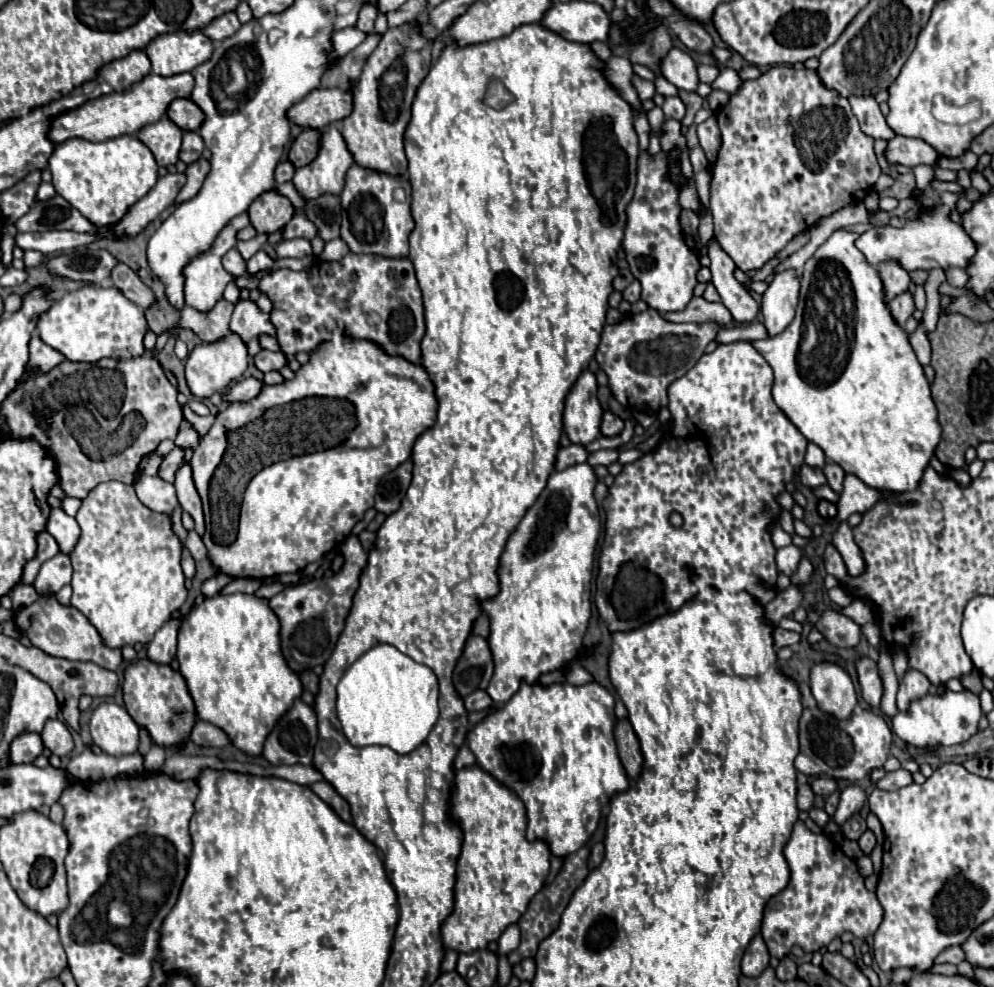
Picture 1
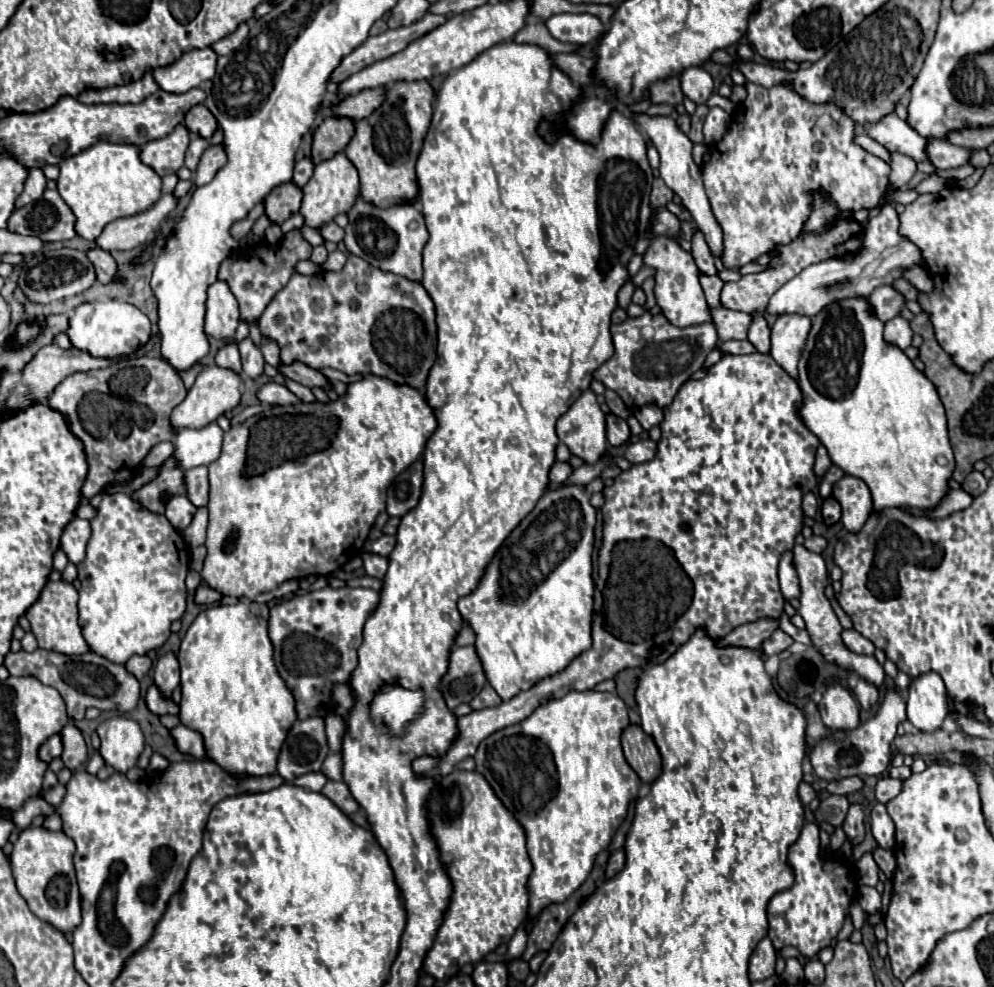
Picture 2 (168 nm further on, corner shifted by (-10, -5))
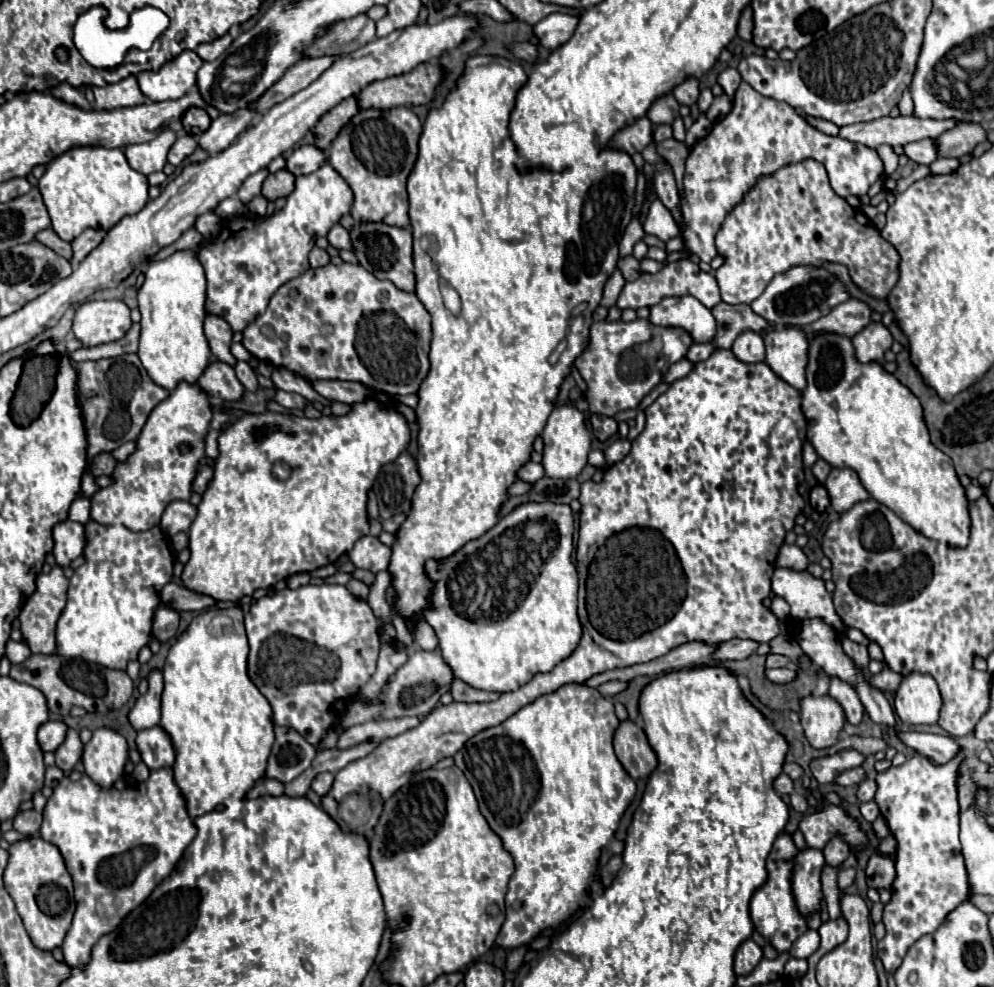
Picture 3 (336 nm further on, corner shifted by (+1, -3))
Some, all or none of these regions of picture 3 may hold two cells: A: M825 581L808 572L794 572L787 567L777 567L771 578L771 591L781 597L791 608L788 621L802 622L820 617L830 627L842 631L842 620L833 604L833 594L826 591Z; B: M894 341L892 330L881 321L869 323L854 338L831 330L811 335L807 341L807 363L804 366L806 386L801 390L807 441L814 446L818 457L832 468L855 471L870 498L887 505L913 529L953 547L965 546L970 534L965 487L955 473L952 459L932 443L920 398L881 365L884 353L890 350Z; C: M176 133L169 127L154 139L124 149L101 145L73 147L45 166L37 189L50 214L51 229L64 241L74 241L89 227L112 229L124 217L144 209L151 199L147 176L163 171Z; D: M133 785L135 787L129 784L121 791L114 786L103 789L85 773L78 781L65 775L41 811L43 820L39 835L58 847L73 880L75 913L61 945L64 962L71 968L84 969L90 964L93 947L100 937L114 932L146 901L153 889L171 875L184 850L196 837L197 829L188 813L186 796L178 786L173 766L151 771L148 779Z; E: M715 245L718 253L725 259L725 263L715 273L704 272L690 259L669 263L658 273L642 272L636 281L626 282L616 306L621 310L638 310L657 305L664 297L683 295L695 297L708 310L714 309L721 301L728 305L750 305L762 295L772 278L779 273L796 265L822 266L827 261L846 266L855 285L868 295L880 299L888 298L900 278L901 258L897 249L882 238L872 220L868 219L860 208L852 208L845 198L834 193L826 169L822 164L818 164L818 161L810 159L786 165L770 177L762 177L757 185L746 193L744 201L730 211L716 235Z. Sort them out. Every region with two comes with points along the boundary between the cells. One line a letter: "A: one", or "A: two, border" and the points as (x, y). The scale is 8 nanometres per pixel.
A: one
B: two, border (853, 338), (852, 343), (855, 356), (859, 360), (862, 362), (878, 360), (880, 362)
C: two, border (124, 149), (123, 152), (127, 162), (135, 170), (147, 175)
D: one
E: two, border (714, 273), (718, 287), (721, 300)

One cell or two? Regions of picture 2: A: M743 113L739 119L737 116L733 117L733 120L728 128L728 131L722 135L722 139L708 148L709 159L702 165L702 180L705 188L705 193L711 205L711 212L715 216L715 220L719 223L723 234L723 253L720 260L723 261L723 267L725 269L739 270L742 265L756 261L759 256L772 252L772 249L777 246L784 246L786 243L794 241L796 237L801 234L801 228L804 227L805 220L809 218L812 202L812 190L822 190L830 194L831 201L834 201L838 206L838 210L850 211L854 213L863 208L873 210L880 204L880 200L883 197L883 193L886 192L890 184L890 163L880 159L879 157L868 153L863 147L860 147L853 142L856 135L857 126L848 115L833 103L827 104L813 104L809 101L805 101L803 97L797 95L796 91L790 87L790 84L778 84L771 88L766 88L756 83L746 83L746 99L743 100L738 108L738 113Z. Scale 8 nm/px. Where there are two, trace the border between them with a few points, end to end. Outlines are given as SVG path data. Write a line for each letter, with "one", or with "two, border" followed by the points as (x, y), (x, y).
A: one

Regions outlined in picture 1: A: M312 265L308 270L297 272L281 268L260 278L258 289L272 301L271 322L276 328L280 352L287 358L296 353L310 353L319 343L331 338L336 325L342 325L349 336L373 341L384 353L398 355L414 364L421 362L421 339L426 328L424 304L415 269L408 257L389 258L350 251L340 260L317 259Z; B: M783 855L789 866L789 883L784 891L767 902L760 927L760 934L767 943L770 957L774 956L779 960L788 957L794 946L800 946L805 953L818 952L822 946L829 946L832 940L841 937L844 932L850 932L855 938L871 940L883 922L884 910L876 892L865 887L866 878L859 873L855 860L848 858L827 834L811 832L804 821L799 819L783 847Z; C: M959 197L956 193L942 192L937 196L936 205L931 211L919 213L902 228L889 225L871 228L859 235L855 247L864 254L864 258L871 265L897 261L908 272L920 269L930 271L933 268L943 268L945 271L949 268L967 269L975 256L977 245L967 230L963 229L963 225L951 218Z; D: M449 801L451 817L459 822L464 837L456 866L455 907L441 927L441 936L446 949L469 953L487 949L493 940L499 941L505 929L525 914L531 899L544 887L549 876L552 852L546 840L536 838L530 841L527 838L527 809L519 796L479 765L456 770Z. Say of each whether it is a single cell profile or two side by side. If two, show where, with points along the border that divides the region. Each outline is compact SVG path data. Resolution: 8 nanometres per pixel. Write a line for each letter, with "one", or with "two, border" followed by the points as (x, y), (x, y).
A: one
B: one
C: one
D: one

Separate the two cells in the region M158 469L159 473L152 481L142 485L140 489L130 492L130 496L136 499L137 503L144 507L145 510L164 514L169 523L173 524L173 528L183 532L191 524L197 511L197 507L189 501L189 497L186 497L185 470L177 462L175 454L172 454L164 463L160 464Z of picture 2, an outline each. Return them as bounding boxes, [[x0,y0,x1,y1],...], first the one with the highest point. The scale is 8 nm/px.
[[130,454,186,514],[164,495,197,532]]

